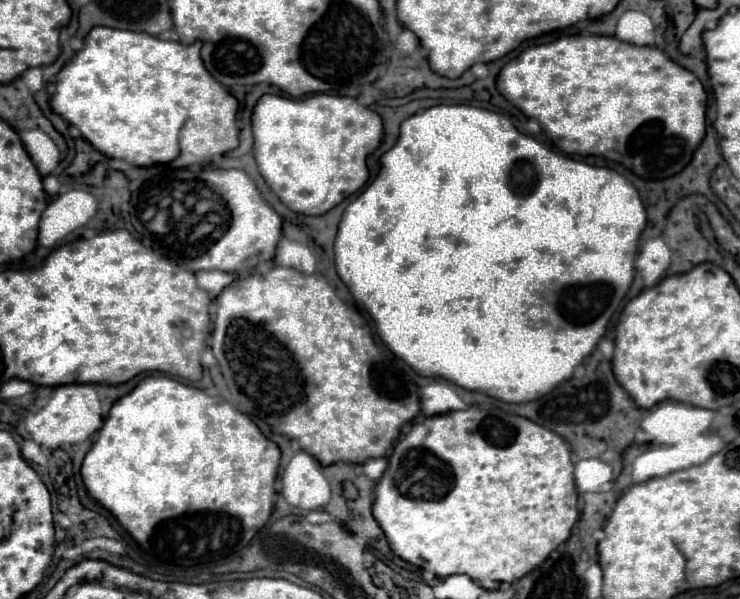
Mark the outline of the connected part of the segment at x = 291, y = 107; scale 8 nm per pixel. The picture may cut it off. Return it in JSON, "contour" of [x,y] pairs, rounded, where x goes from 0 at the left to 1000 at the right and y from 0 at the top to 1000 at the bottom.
{"contour":[[[355,157],[342,177],[339,190],[342,217],[342,260],[361,311],[377,327],[377,334],[401,357],[434,361],[455,344],[469,327],[480,324],[499,297],[493,264],[501,257],[518,227],[518,207],[512,190],[488,177],[484,167],[472,160],[426,157],[411,164],[382,164]]]}

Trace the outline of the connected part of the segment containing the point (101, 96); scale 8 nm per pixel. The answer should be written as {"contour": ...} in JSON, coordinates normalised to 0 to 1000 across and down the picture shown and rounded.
{"contour":[[[128,43],[115,60],[112,80],[74,127],[74,137],[72,137],[74,140],[74,154],[66,164],[66,177],[69,177],[69,184],[74,190],[88,197],[96,210],[107,214],[109,224],[115,227],[115,234],[128,250],[134,250],[136,257],[142,257],[147,264],[161,264],[161,267],[169,267],[169,270],[174,270],[180,277],[192,279],[214,274],[232,280],[250,280],[282,272],[291,257],[304,257],[304,254],[309,254],[309,250],[323,244],[323,214],[318,207],[320,167],[277,117],[277,110],[272,104],[272,93],[269,93],[269,83],[272,83],[272,70],[261,70],[261,73],[250,77],[250,73],[234,70],[234,67],[215,67],[215,63],[201,60],[196,53],[177,53],[177,50],[158,50],[158,47],[145,47],[145,43]]]}

